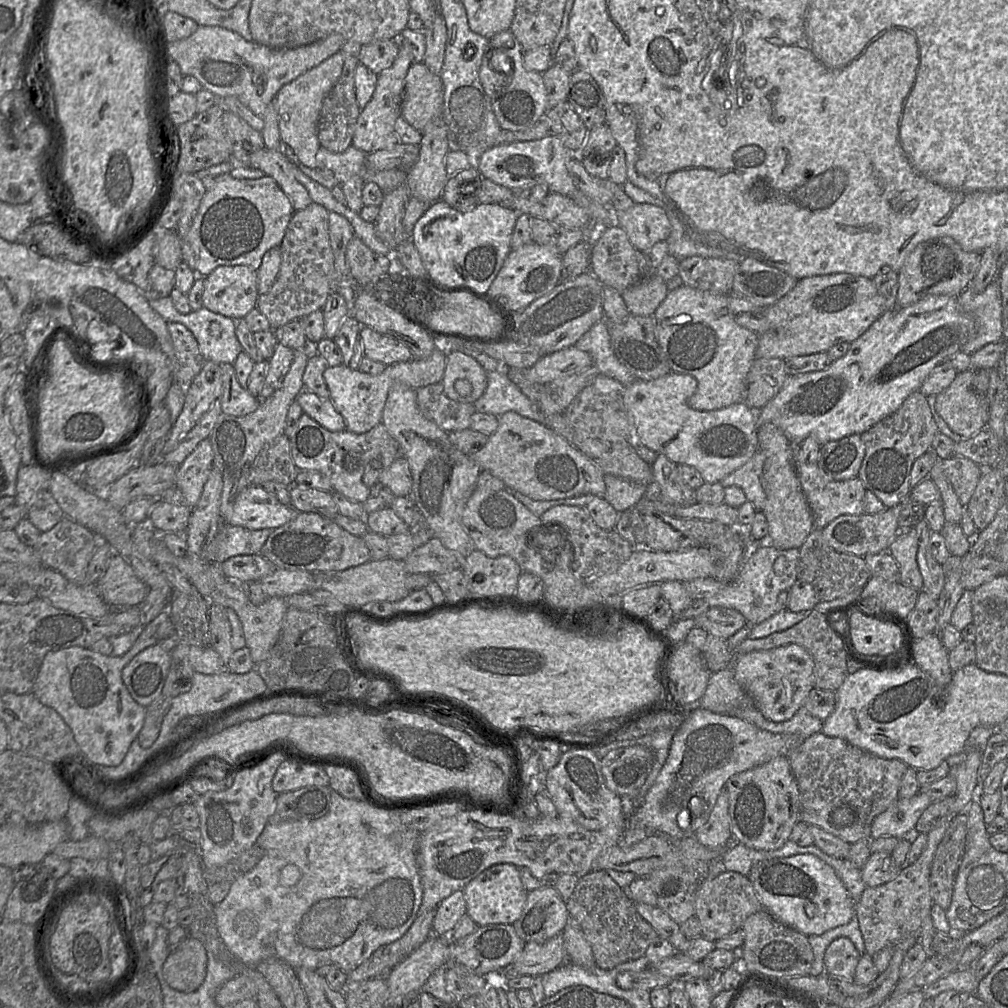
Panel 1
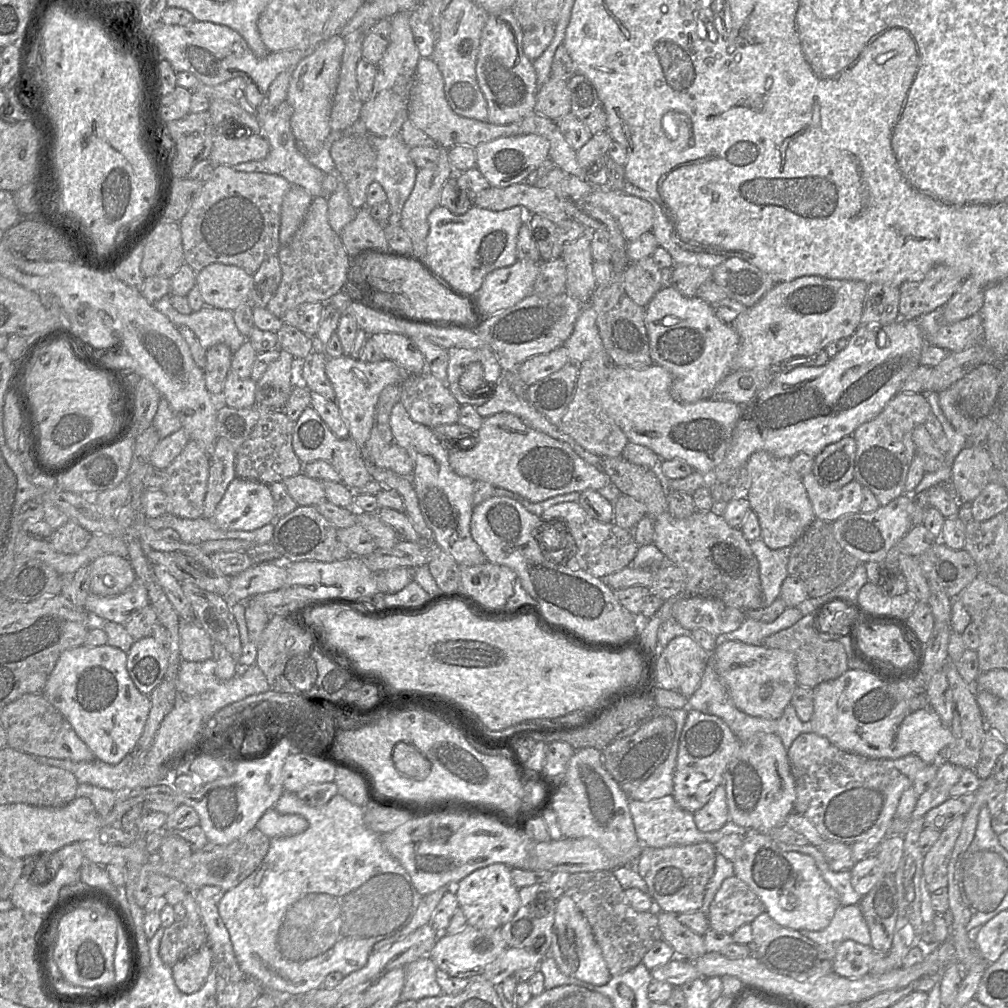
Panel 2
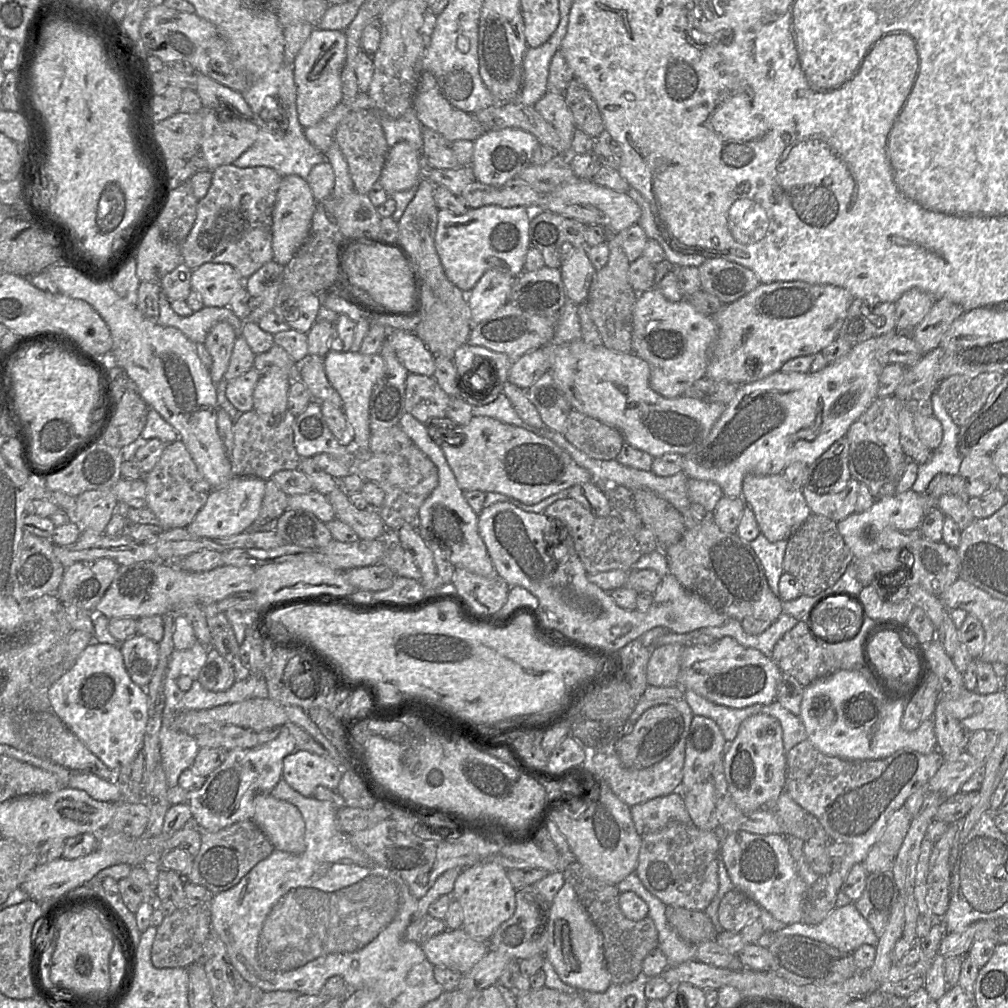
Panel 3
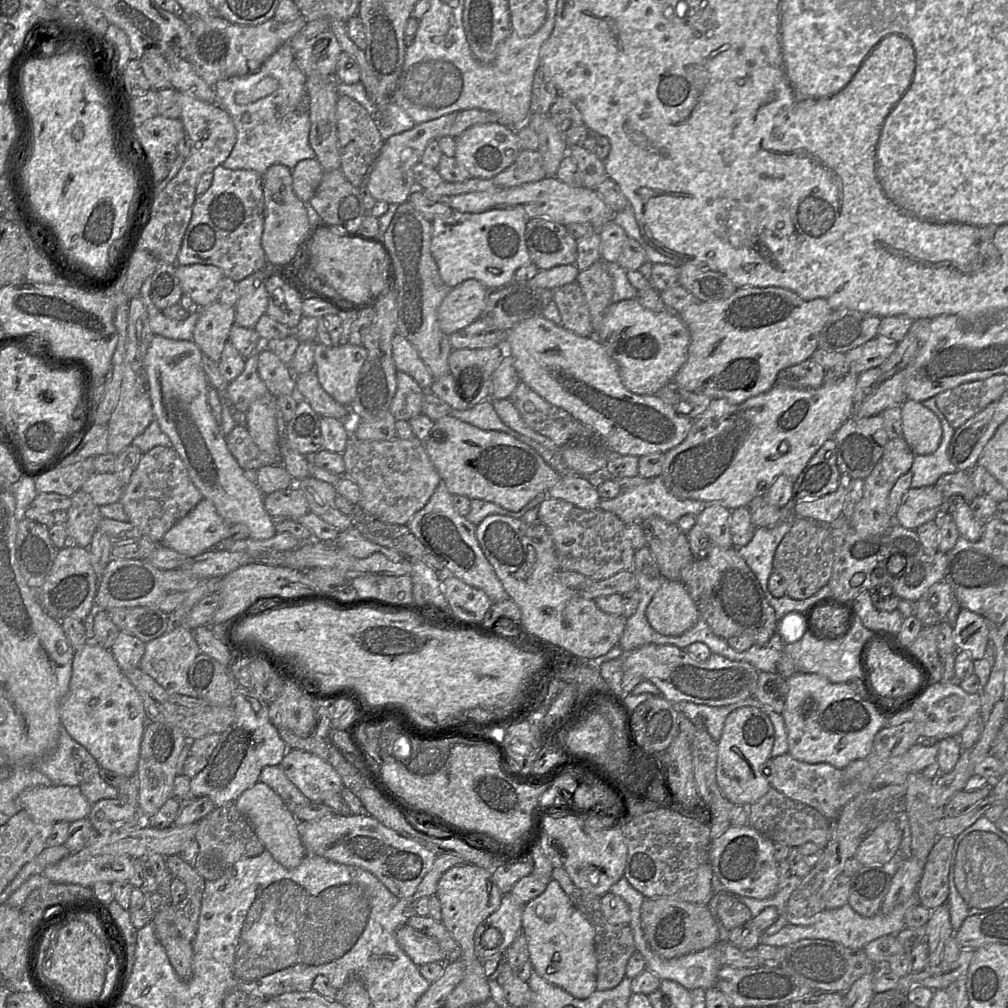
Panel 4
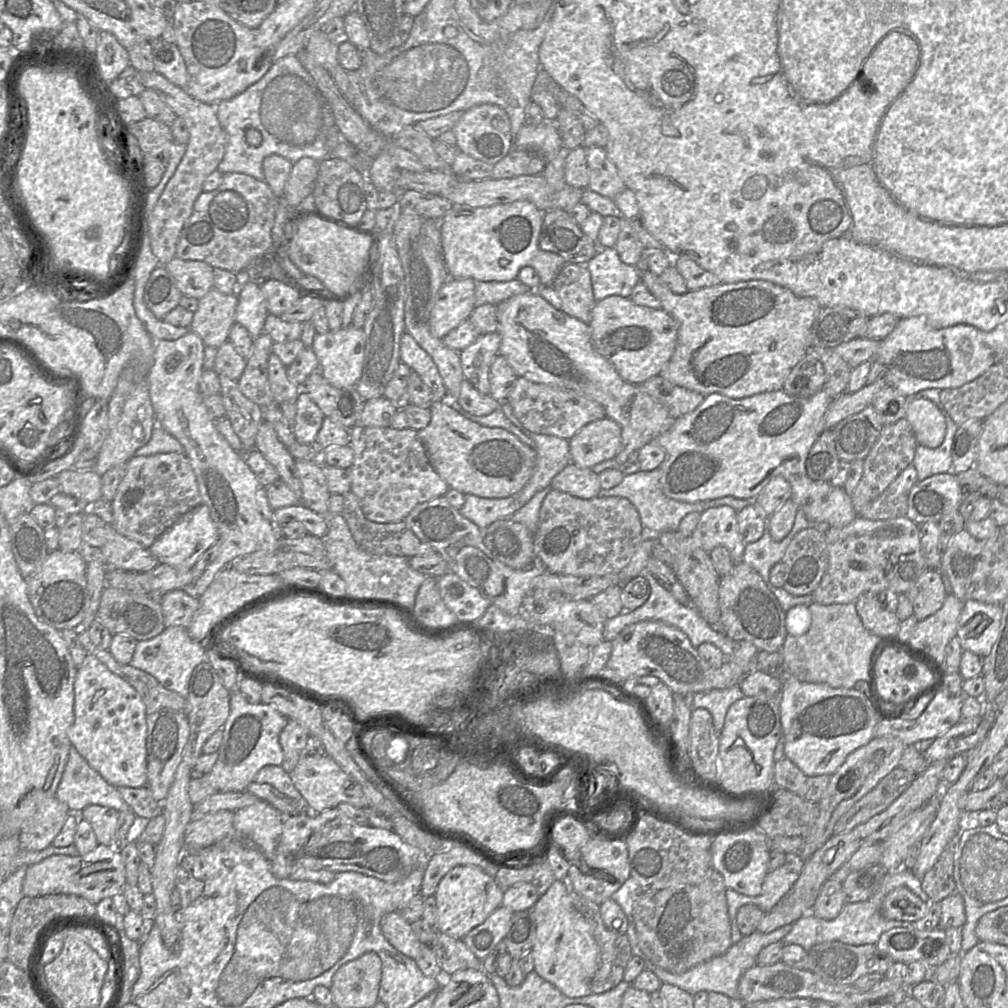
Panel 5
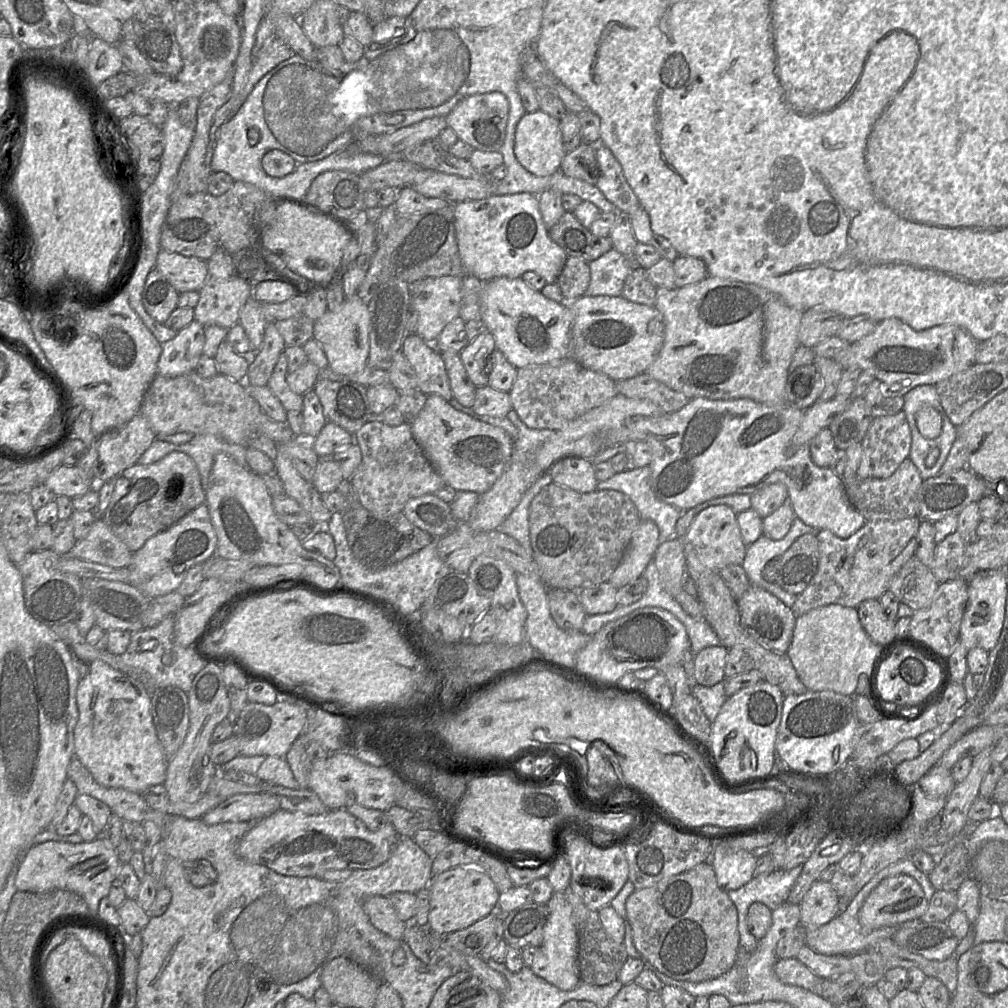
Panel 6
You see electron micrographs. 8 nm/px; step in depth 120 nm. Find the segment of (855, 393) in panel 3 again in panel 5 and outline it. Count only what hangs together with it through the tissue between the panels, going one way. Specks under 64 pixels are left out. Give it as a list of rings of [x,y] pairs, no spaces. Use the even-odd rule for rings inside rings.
[[[783,390],[764,392],[742,399],[732,399],[718,393],[706,395],[694,411],[677,418],[667,431],[654,440],[665,452],[665,459],[659,466],[662,491],[671,499],[688,503],[725,496],[754,501],[770,480],[781,476],[791,486],[791,499],[808,520],[825,522],[830,527],[847,526],[857,517],[851,496],[844,488],[834,487],[830,482],[810,479],[806,472],[808,453],[825,430],[824,416],[832,400],[824,390],[809,398],[792,397]]]

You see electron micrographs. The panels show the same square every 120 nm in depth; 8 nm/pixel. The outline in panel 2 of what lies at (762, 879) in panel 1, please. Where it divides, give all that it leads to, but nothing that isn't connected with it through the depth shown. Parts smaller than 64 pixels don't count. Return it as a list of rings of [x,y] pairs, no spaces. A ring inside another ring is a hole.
[[[747,830],[743,844],[737,850],[733,861],[734,874],[745,882],[760,898],[765,912],[779,925],[794,930],[820,931],[831,922],[836,910],[841,906],[835,890],[823,879],[815,860],[798,852],[783,851],[764,832]]]

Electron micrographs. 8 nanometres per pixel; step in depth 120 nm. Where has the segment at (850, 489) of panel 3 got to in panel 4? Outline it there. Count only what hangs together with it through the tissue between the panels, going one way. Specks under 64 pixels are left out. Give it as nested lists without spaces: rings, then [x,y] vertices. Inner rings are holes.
[[[841,474],[840,484],[834,492],[814,500],[796,504],[794,502],[795,515],[819,522],[833,522],[842,514],[847,488],[851,481],[852,478],[848,474]]]

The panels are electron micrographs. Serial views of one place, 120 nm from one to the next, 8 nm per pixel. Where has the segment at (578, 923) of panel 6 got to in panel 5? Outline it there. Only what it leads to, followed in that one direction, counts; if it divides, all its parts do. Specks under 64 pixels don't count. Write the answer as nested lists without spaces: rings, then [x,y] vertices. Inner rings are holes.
[[[568,875],[561,881],[565,885],[576,910],[589,922],[594,939],[599,946],[599,965],[590,983],[591,991],[593,994],[601,994],[609,991],[623,980],[626,965],[633,956],[627,934],[619,934],[618,932],[609,930],[601,918],[600,905],[576,893]]]

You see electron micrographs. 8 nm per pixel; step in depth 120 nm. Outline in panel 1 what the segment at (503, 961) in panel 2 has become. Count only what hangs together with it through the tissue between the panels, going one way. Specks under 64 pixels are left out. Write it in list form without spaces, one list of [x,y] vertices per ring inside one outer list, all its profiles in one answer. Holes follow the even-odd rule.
[[[559,934],[541,944],[526,943],[520,956],[501,973],[505,979],[519,975],[542,976],[566,961],[563,937]]]

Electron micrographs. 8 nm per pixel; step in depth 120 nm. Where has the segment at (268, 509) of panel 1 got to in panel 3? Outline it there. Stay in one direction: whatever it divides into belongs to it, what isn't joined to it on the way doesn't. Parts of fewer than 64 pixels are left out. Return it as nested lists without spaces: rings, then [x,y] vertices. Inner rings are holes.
[[[234,476],[224,488],[212,490],[206,504],[186,529],[207,538],[225,538],[245,532],[259,516],[265,489],[266,480]]]

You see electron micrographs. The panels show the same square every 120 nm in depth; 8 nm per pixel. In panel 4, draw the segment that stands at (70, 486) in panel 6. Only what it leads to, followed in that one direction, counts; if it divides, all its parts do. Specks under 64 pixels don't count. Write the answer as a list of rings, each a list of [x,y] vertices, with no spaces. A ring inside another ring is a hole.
[[[113,472],[93,473],[81,487],[98,506],[119,502],[123,489],[124,485]]]

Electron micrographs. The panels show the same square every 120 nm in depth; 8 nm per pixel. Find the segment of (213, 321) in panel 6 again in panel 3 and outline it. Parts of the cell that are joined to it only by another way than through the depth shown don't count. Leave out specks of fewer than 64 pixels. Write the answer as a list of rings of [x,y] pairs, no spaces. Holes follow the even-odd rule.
[[[227,322],[216,323],[209,331],[205,347],[212,357],[211,379],[218,384],[227,372],[238,335]]]

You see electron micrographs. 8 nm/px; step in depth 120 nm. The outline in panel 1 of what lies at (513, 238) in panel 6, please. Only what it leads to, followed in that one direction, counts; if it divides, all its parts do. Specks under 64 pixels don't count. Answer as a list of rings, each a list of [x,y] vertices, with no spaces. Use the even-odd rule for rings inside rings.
[[[441,199],[432,203],[416,222],[411,239],[430,278],[448,285],[466,285],[487,292],[511,248],[511,238],[518,213],[503,204],[478,203],[472,210],[460,212]]]

